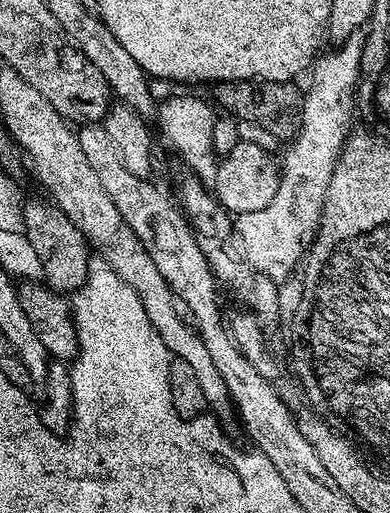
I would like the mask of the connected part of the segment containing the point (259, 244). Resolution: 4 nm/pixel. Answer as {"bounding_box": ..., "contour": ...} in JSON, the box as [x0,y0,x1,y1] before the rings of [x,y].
{"bounding_box":[234,31,364,282],"contour":[[[362,31],[352,32],[332,52],[324,51],[310,69],[311,85],[303,92],[303,121],[299,124],[295,139],[286,145],[287,153],[281,156],[277,186],[277,197],[292,196],[299,205],[290,208],[287,204],[276,202],[265,206],[265,210],[241,214],[234,221],[238,243],[239,240],[243,243],[242,255],[255,271],[270,280],[282,282],[295,267],[295,271],[300,267],[305,249],[315,239],[315,231],[319,229],[329,178],[333,178],[335,163],[339,161],[343,144],[353,128],[351,95],[355,92],[355,83],[361,80],[359,63],[364,39]]]}

